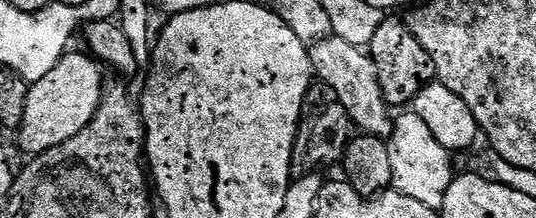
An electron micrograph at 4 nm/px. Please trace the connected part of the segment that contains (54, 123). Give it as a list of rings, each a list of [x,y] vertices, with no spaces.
[[[67,52],[47,76],[30,83],[25,100],[25,116],[19,125],[19,146],[27,156],[46,154],[54,146],[65,144],[85,124],[93,120],[105,93],[104,67],[90,53]]]

